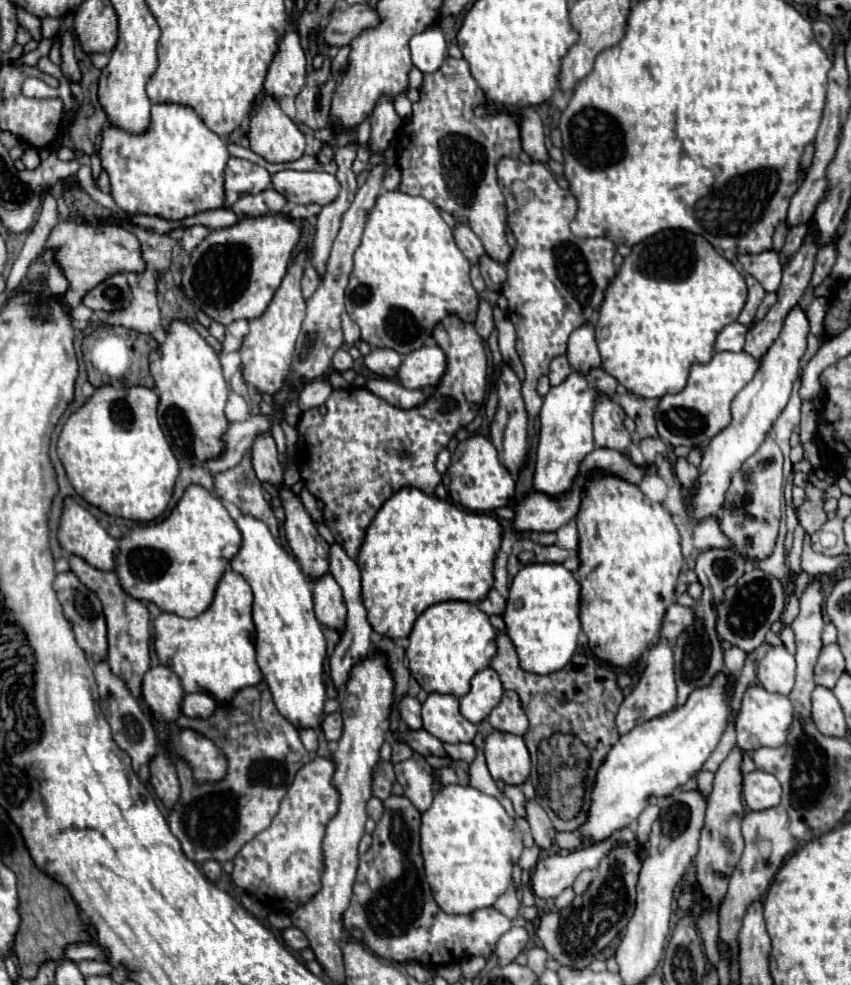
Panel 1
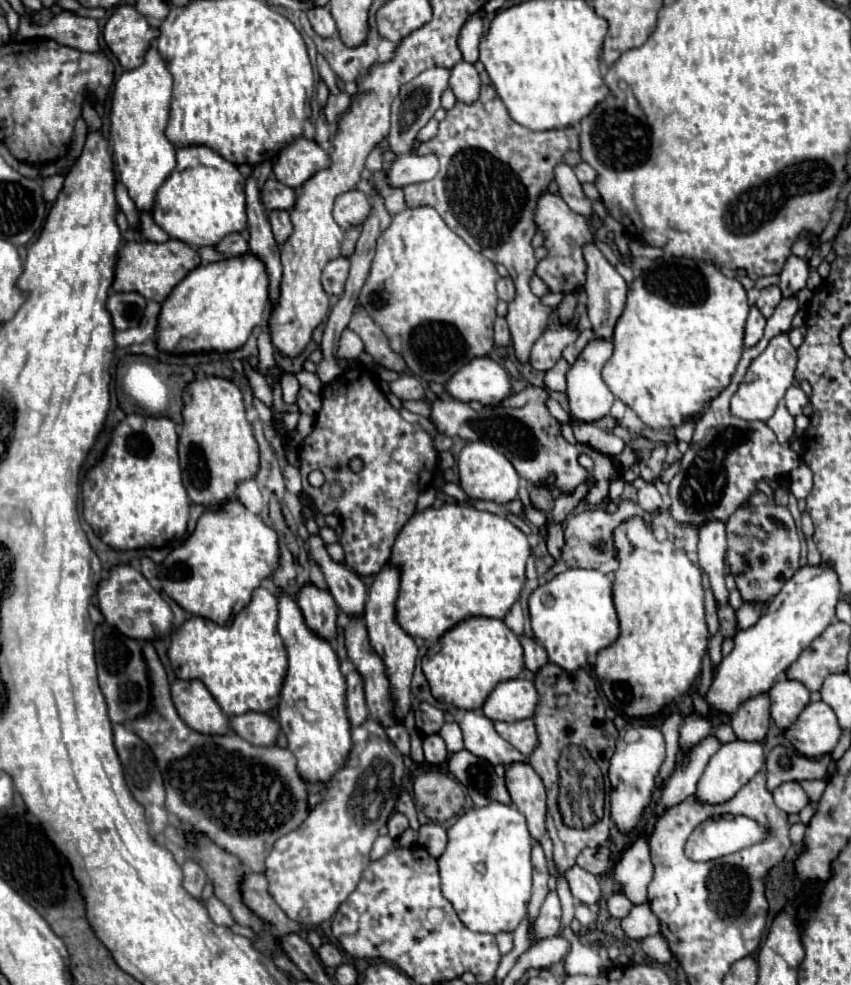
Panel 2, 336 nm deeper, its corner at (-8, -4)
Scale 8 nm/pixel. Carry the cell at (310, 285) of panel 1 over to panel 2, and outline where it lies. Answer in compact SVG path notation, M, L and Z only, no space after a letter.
M337 257L333 261L329 261L323 269L323 289L327 291L327 295L341 295L345 281L347 281L347 273L349 273L349 259L347 257Z

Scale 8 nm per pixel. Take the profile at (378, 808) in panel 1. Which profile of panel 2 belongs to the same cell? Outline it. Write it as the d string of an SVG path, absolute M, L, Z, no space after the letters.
M393 813L387 827L389 827L389 837L397 839L409 827L409 821L407 821L407 817L403 813Z

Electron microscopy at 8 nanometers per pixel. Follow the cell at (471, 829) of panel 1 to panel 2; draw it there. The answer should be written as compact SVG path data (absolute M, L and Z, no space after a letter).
M489 803L481 809L463 813L457 823L447 831L449 843L439 859L443 895L453 903L459 919L471 931L497 935L501 931L513 933L521 919L527 915L527 903L531 899L531 837L527 831L527 819L513 809L513 805Z

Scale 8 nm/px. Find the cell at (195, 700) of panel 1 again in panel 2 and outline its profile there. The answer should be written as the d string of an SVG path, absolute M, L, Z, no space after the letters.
M245 713L241 717L231 717L233 731L253 745L273 747L279 737L279 723L269 713Z

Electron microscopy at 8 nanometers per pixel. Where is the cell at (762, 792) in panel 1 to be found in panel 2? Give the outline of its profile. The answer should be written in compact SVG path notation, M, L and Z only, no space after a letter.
M783 783L773 791L775 803L779 809L787 811L787 813L799 813L803 807L807 807L811 803L809 795L805 793L805 789L799 783Z

